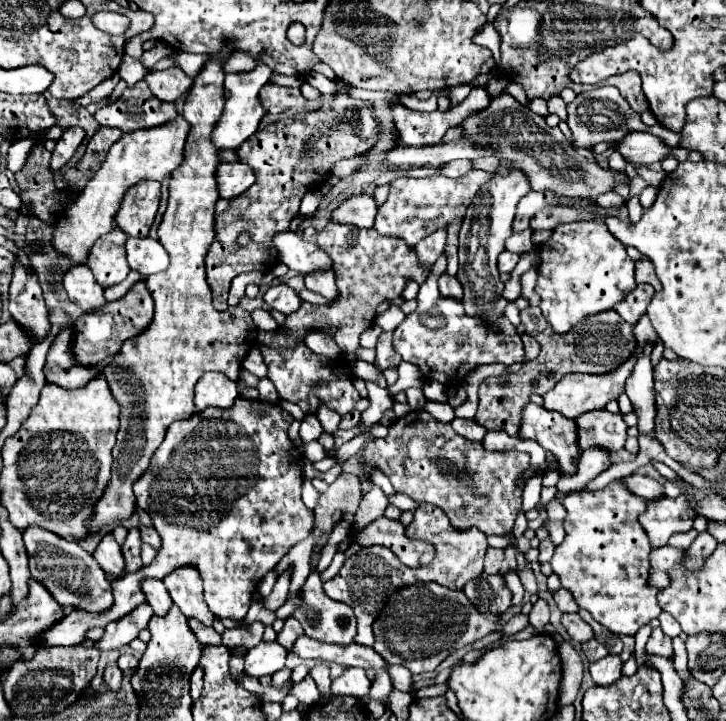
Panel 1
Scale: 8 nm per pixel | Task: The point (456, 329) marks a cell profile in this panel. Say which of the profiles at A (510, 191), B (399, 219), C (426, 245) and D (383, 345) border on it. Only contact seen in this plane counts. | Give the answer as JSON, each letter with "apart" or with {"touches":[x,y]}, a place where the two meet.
{"A":{"touches":[478,317]},"B":{"touches":[446,262]},"C":{"touches":[436,260]},"D":{"touches":[395,349]}}

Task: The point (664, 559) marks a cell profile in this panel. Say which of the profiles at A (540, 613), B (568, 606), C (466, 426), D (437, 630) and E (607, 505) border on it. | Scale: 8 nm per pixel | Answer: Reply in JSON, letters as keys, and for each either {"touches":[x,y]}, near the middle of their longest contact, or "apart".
{"A":"apart","B":"apart","C":"apart","D":"apart","E":{"touches":[649,558]}}

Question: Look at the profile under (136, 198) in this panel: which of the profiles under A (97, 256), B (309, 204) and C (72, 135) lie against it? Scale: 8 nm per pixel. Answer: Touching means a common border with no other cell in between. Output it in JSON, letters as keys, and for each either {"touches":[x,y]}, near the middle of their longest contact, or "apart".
{"A":{"touches":[122,230]},"B":"apart","C":"apart"}

